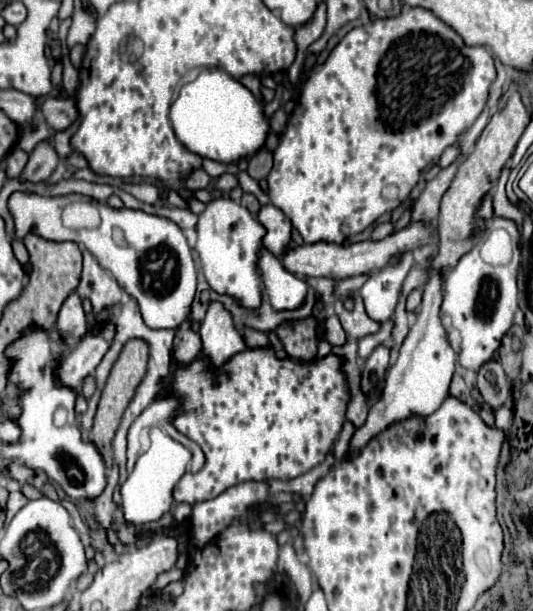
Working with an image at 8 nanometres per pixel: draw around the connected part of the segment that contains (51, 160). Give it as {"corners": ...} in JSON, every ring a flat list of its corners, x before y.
{"corners":[[42,141,30,153,30,159,28,159,20,179,34,181,34,183,48,181,50,175,54,173,54,169,58,167,58,163,60,163,60,157,58,157,54,145,50,141]]}

